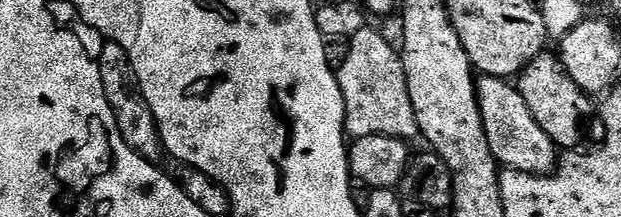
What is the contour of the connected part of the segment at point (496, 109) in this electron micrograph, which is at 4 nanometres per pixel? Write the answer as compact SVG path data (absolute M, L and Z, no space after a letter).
M483 74L478 77L477 91L486 137L496 163L523 173L550 175L558 165L558 145L545 133L537 118L533 118L518 87L510 79Z

